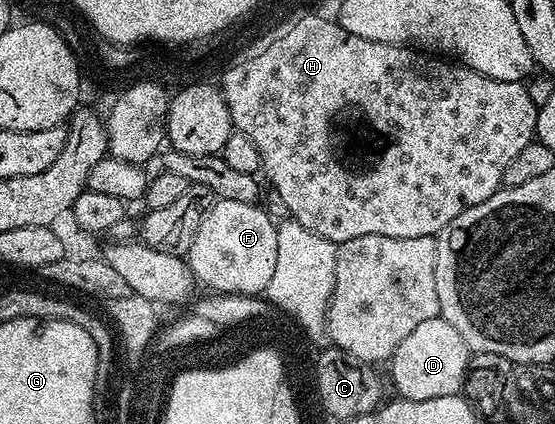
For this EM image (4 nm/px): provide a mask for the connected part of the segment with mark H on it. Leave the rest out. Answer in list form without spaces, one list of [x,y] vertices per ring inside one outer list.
[[[309,17],[299,24],[289,24],[280,33],[282,40],[260,52],[253,52],[247,59],[237,60],[230,71],[222,74],[222,92],[226,107],[230,111],[233,130],[250,139],[260,152],[260,167],[263,176],[268,176],[267,184],[282,195],[289,209],[291,220],[302,223],[310,231],[335,241],[358,239],[362,235],[386,235],[398,239],[418,239],[435,237],[442,232],[458,215],[470,207],[490,199],[504,185],[506,167],[514,163],[514,155],[522,147],[531,145],[536,135],[536,110],[538,106],[530,99],[524,81],[503,81],[490,79],[464,65],[417,51],[406,45],[378,43],[374,39],[362,39],[362,35],[350,35],[339,20]]]

